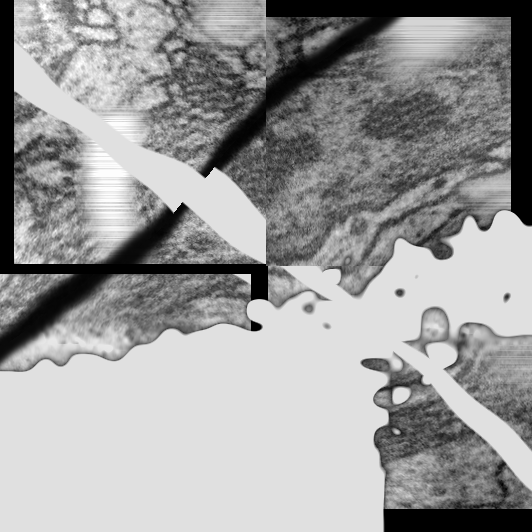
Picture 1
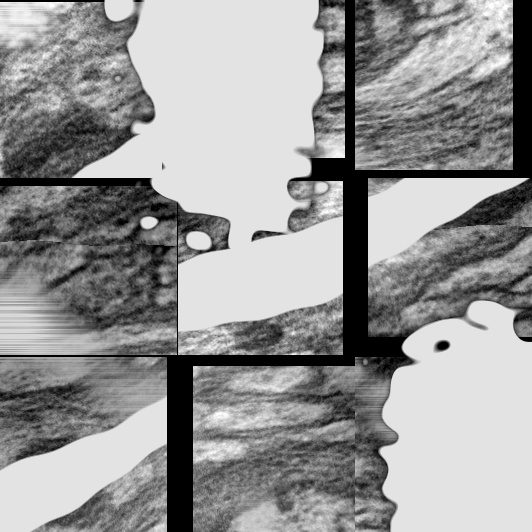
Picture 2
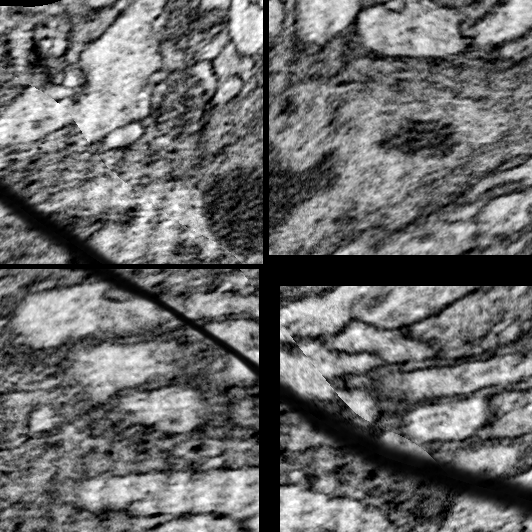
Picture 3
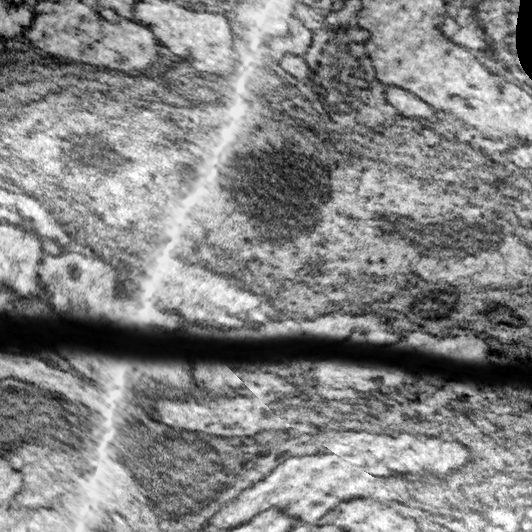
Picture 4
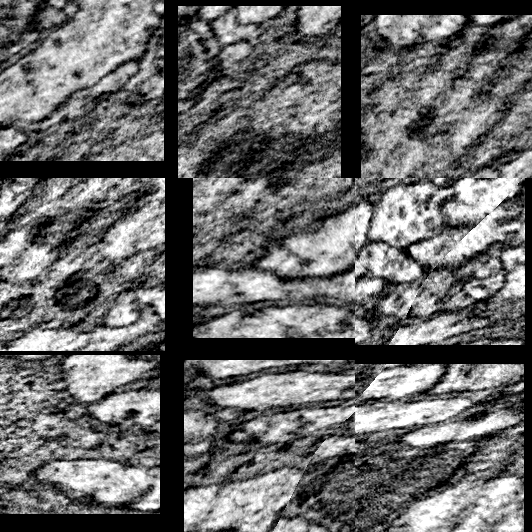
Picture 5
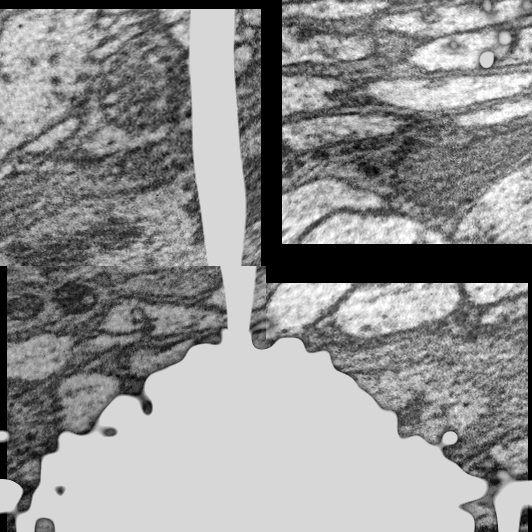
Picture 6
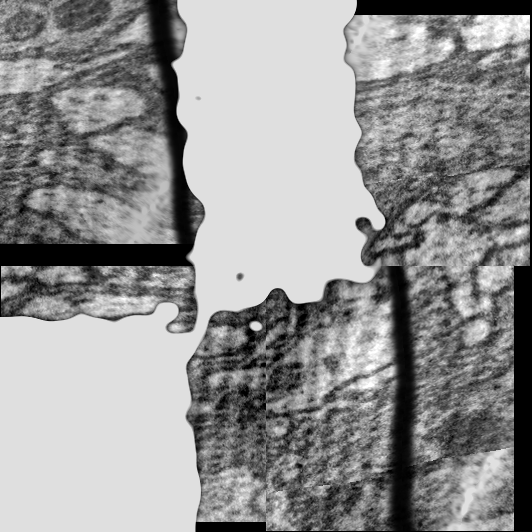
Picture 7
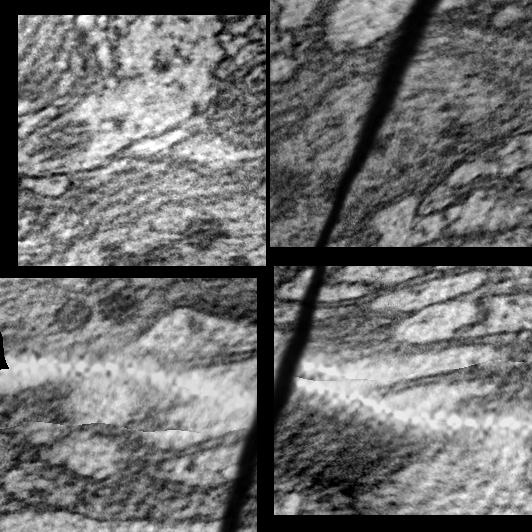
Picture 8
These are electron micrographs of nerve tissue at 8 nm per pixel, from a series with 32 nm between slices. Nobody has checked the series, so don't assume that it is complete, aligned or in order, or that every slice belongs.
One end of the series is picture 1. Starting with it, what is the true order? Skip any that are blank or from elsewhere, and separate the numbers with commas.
1, 2, 3, 4, 5, 6, 7, 8

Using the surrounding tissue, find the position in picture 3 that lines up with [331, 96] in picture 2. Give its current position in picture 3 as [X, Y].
[185, 433]

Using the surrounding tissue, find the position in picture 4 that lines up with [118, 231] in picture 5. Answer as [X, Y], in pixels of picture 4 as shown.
[404, 249]

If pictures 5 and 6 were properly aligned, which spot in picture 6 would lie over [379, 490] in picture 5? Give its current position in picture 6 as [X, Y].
[466, 171]

